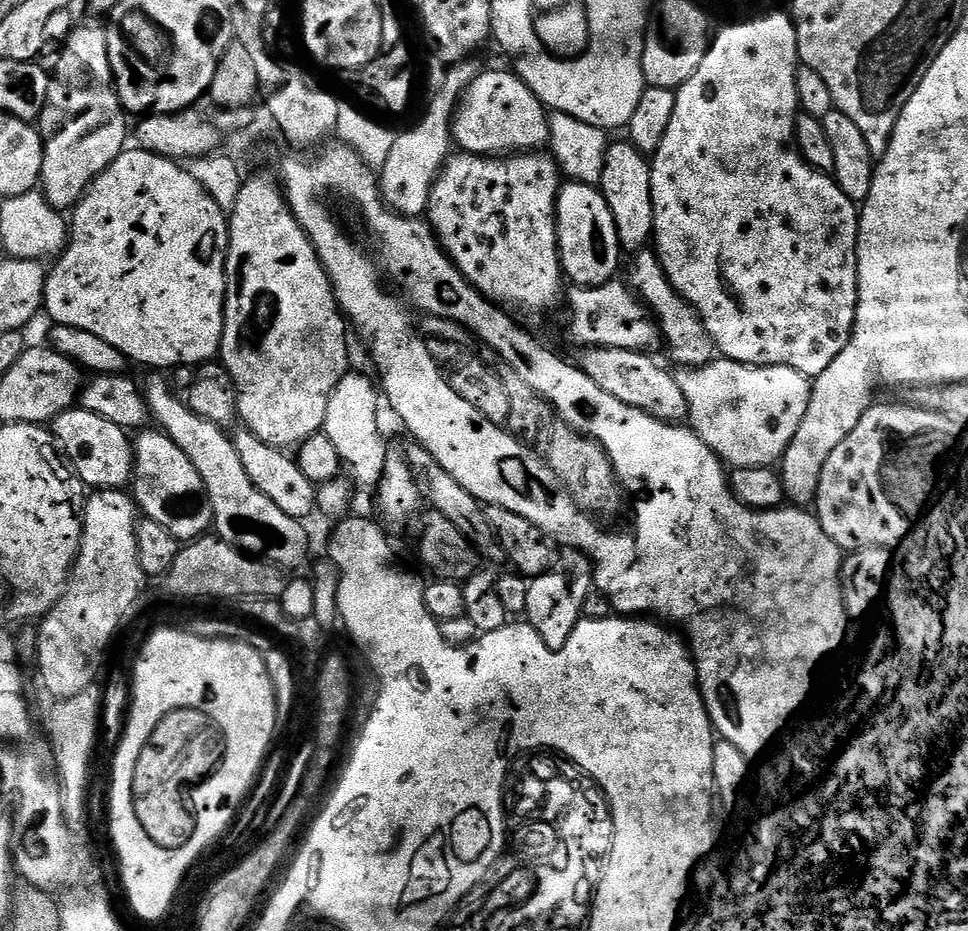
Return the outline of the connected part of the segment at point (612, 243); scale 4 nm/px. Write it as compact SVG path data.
M568 176L557 179L552 190L550 219L555 267L559 271L561 268L567 279L575 284L607 284L617 275L622 245L599 184L578 182Z

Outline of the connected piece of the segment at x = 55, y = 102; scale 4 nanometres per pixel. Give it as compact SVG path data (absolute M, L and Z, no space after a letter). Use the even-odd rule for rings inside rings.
M77 23L59 49L58 55L60 61L56 64L56 73L53 71L48 81L46 102L38 121L38 131L44 139L42 174L38 188L50 207L72 210L80 203L88 187L125 151L129 143L127 140L130 140L130 124L128 128L129 117L120 104L116 83L112 80L108 34L101 25L99 28L96 24Z

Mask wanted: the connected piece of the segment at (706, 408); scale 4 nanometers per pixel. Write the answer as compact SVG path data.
M728 362L693 380L696 381L689 383L686 389L696 419L695 439L713 461L721 460L728 470L771 469L794 430L798 430L816 389L816 380L809 373L769 364L749 366Z

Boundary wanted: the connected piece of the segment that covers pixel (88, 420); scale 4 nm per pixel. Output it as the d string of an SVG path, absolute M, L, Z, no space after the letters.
M73 406L51 421L50 431L55 436L64 459L71 464L73 472L83 482L85 489L124 490L131 485L134 440L122 426L114 426L114 422L109 422L108 419L98 418L98 414L90 414L90 410Z

